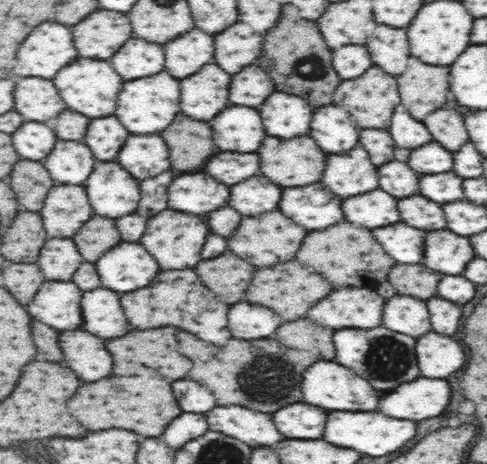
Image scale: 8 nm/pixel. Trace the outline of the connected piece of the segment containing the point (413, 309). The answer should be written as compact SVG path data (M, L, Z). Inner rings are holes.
M400 294L390 298L384 306L384 326L394 332L414 336L415 339L428 334L432 328L426 301Z

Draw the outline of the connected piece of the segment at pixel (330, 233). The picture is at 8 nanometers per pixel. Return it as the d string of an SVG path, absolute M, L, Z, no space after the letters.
M350 222L334 224L322 232L310 232L302 242L296 260L304 266L312 266L318 274L322 274L332 286L346 288L346 286L376 286L378 282L386 280L388 272L396 264L376 242L372 230L358 228Z

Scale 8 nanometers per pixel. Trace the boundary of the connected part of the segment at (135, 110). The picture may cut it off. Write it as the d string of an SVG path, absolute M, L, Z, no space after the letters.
M166 72L126 82L118 94L118 108L114 114L132 134L158 134L170 126L176 114L180 114L180 84Z

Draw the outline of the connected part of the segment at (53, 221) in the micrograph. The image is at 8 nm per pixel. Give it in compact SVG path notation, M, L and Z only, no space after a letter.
M83 184L50 188L40 212L50 238L70 238L94 216Z

